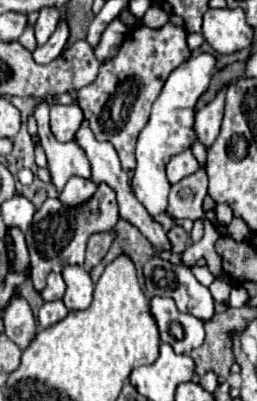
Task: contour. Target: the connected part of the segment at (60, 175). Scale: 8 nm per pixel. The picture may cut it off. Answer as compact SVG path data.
M46 101L34 109L34 117L38 121L38 135L42 139L42 147L48 157L48 171L52 177L52 185L58 191L62 191L66 181L74 175L88 179L90 177L90 163L88 163L84 151L74 141L60 143L52 135L50 125L48 125L48 103Z

